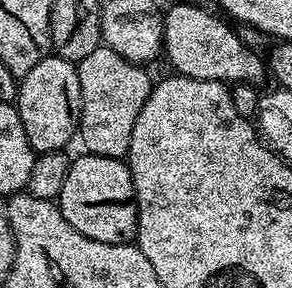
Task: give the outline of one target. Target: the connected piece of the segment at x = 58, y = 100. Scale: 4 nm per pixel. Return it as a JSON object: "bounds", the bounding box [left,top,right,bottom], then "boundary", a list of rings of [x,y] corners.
{"bounds":[16,56,80,155],"boundary":[[[47,56],[20,79],[16,99],[18,115],[24,124],[28,144],[35,155],[65,151],[70,141],[78,134],[80,104],[80,80],[75,63],[57,56]]]}

